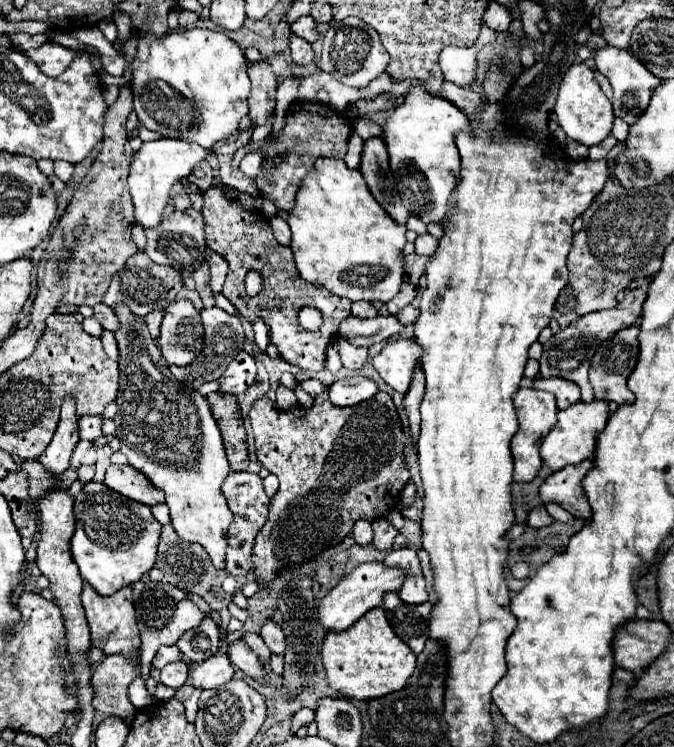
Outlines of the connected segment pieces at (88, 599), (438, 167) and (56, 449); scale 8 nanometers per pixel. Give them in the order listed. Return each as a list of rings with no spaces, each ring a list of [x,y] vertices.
[[[85,583],[81,599],[83,599],[85,615],[87,615],[87,621],[89,621],[89,629],[91,629],[91,645],[101,647],[105,651],[105,655],[117,653],[117,655],[123,655],[123,657],[137,659],[139,649],[141,649],[141,637],[139,637],[139,631],[137,631],[131,587],[123,587],[115,595],[109,595],[109,597],[101,597],[93,587],[89,587]]]
[[[419,85],[409,89],[405,101],[395,107],[383,127],[383,139],[389,151],[391,171],[397,181],[403,207],[427,225],[443,223],[447,217],[449,195],[457,185],[457,175],[461,171],[461,155],[455,143],[459,131],[473,133],[467,115],[451,101],[429,95]]]
[[[65,399],[63,407],[61,407],[61,421],[59,427],[49,443],[49,447],[43,451],[43,455],[39,457],[39,463],[55,477],[63,475],[65,469],[69,469],[69,459],[71,459],[71,451],[79,441],[77,435],[77,417],[73,415],[73,399]]]

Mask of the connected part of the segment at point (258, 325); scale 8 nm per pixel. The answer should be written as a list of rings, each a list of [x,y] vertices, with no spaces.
[[[257,319],[253,323],[253,331],[255,331],[255,343],[259,349],[267,349],[267,343],[269,343],[269,327],[265,325],[263,319]]]

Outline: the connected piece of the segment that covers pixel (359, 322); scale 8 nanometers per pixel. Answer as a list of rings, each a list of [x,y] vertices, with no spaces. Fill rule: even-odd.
[[[377,315],[373,319],[349,317],[341,323],[341,337],[357,347],[371,347],[393,335],[399,335],[405,325],[395,315]]]

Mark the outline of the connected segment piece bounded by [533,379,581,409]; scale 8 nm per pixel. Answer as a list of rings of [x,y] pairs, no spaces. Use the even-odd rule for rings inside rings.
[[[537,379],[533,383],[533,387],[553,393],[555,399],[557,399],[557,407],[559,409],[565,409],[565,407],[581,401],[579,387],[573,381],[565,381],[565,379]]]

